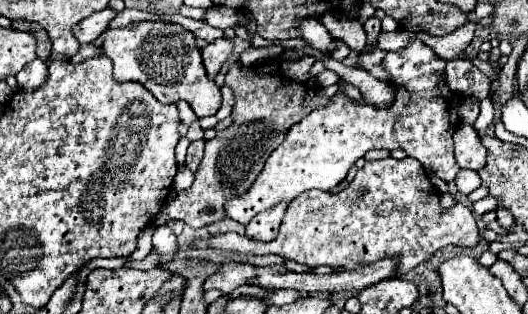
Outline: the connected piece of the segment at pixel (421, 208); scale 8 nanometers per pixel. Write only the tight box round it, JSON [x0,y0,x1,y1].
[194,157,480,277]

